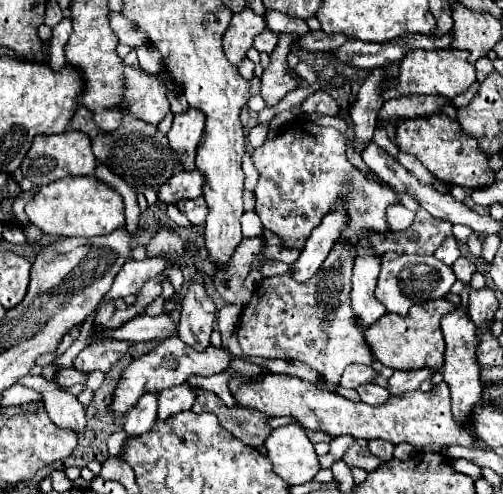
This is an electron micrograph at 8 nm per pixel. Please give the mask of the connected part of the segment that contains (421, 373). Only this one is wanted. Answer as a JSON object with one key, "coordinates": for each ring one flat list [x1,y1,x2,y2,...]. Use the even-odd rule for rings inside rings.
{"coordinates":[[421,367,415,371,395,371,393,377,389,379,389,393,391,395,399,395,405,391,415,391,419,389,419,385,427,379,431,379,435,373,433,367]]}

